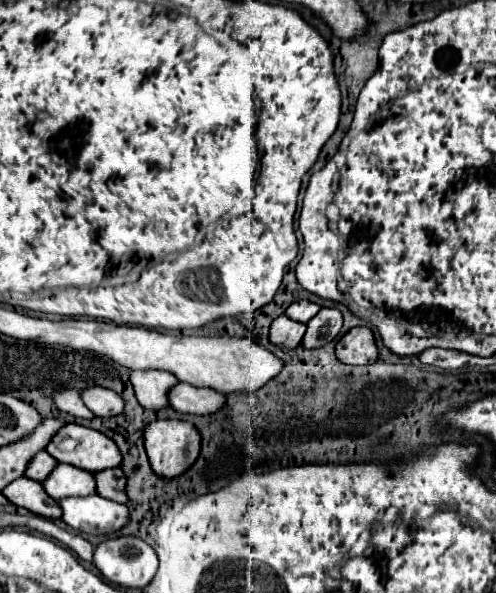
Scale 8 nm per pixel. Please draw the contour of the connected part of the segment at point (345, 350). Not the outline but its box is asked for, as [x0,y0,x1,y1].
[336,327,378,365]

